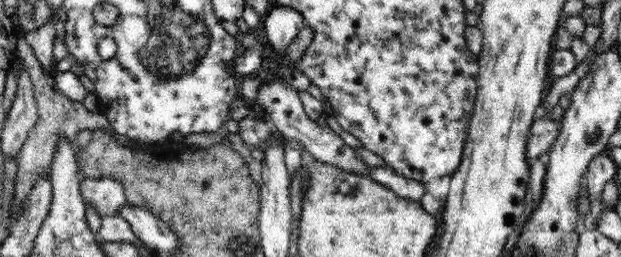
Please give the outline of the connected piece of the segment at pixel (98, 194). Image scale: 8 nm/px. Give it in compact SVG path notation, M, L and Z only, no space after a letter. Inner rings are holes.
M108 177L87 178L81 183L81 196L85 203L96 207L98 215L118 216L118 211L128 204L123 185Z

